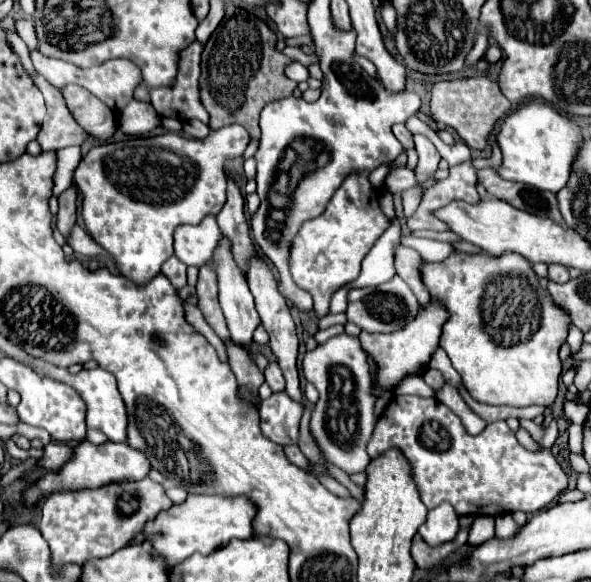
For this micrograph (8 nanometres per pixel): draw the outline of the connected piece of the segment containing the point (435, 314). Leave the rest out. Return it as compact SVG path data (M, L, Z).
M431 300L427 306L421 308L417 318L413 322L409 322L403 330L397 330L391 334L369 334L369 332L359 334L359 342L365 350L365 354L369 354L377 366L377 378L373 382L375 398L383 396L385 392L393 392L407 376L423 372L427 368L427 362L431 360L433 352L439 346L441 328L447 322L447 318L449 318L447 308L441 302Z

